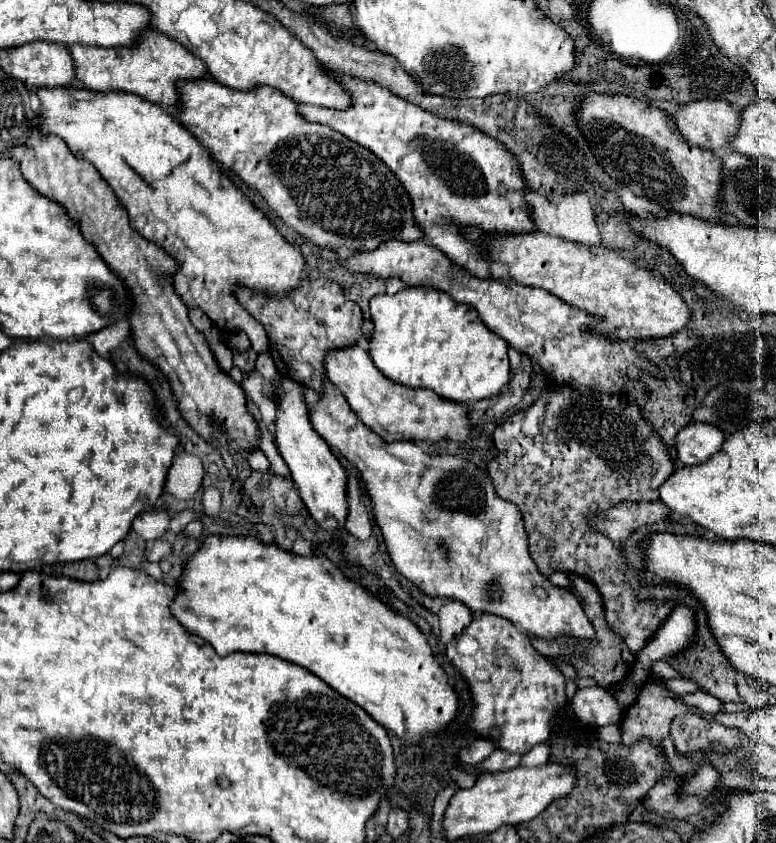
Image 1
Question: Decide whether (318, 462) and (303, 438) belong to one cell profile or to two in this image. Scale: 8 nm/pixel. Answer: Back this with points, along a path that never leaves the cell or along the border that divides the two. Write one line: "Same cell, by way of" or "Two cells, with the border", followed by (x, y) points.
Same cell, by way of (316, 463)

